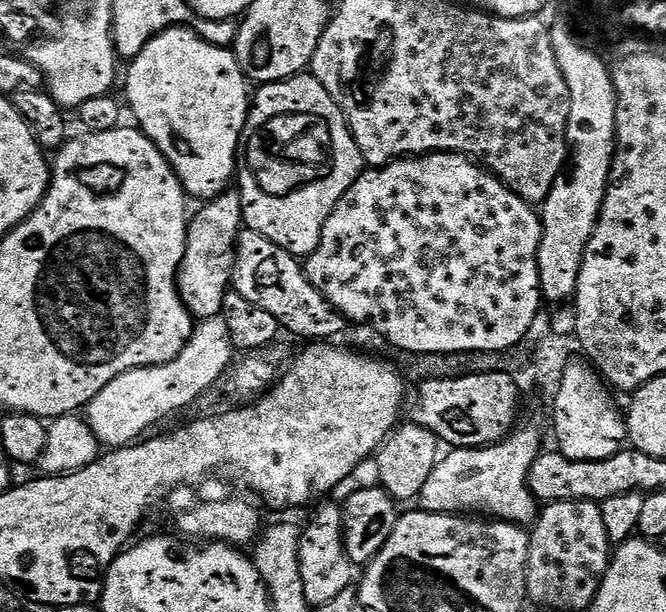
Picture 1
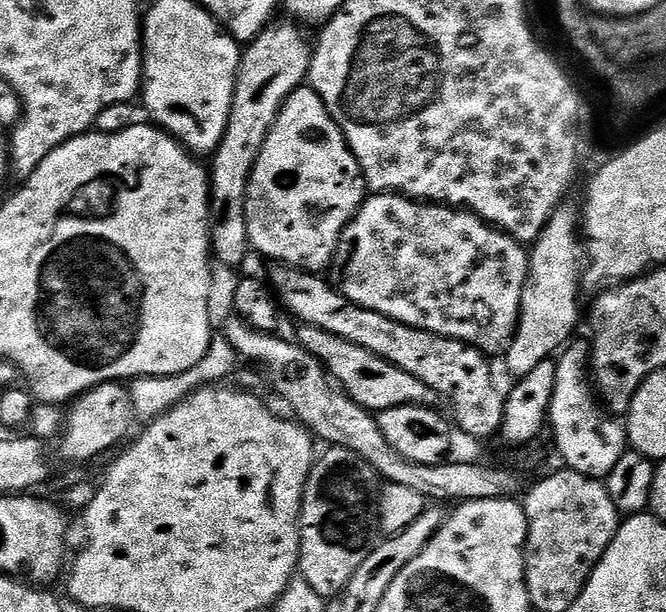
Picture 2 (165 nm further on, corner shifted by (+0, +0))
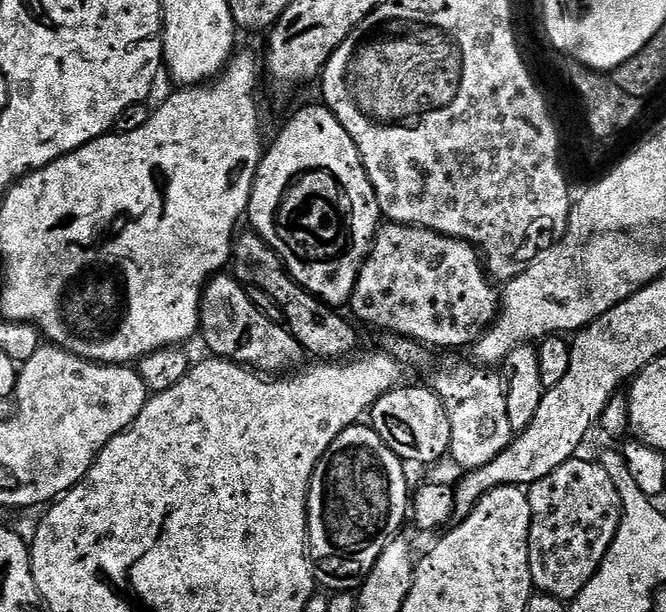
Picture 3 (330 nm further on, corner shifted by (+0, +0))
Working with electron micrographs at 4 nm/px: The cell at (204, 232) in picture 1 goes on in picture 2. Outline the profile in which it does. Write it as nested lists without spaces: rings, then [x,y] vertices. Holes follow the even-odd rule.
[[[273,22],[264,29],[263,34],[253,40],[241,51],[240,65],[234,86],[234,102],[230,110],[230,122],[226,126],[226,134],[216,148],[210,163],[210,223],[212,226],[212,250],[217,261],[224,264],[240,264],[250,256],[248,243],[248,227],[246,226],[246,194],[252,171],[256,165],[258,154],[290,94],[307,81],[308,71],[312,65],[313,41],[303,27],[296,22],[279,24]]]

